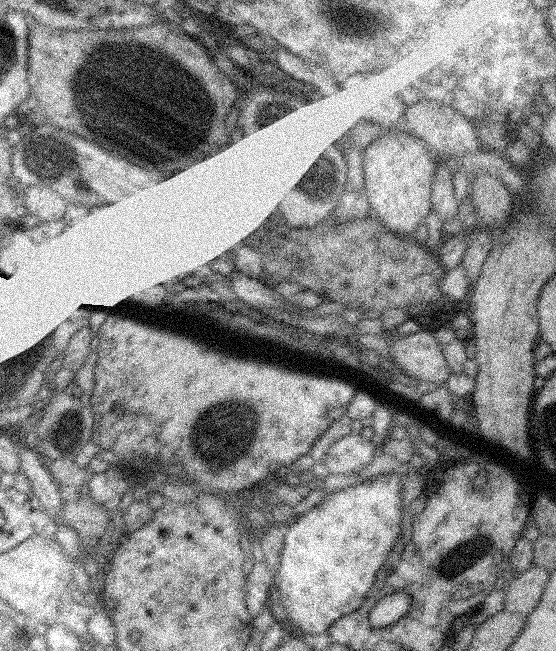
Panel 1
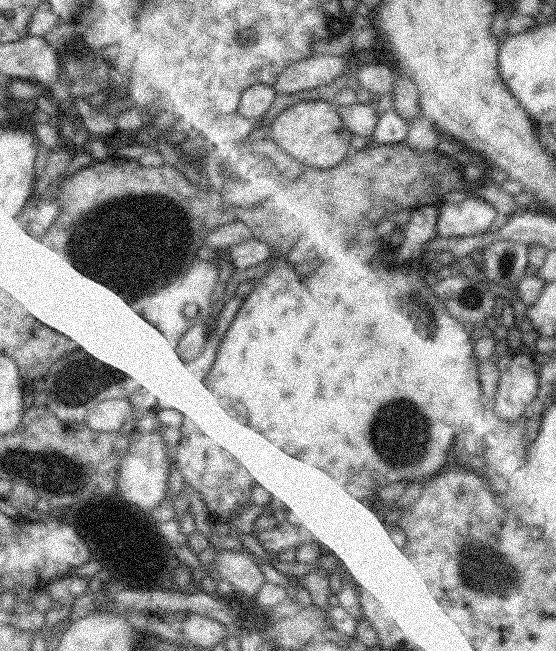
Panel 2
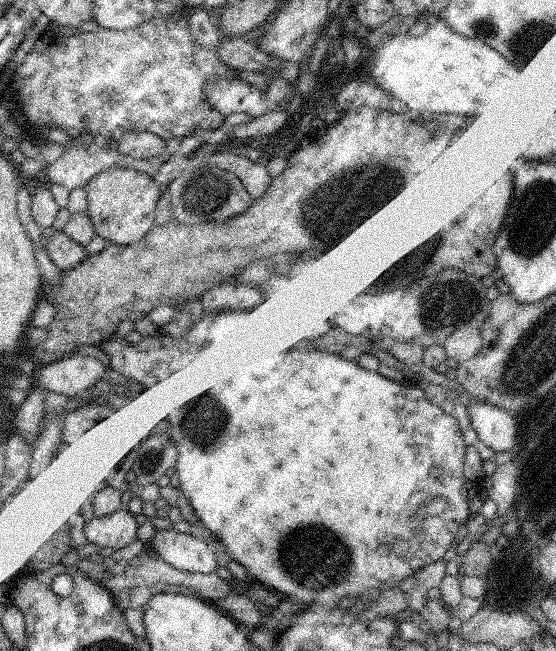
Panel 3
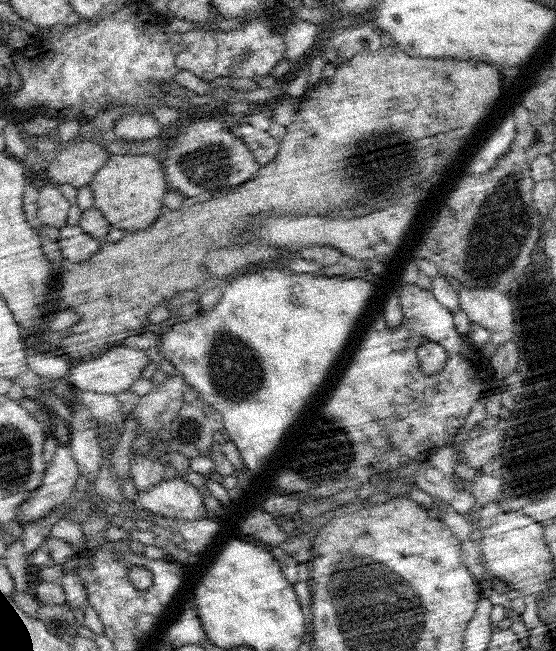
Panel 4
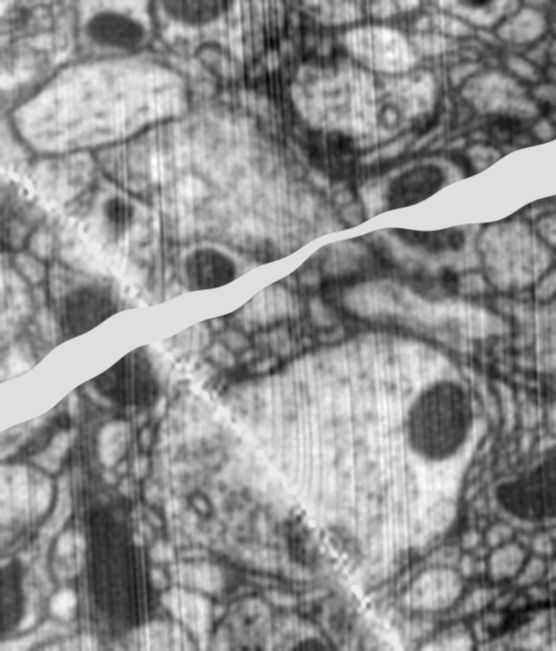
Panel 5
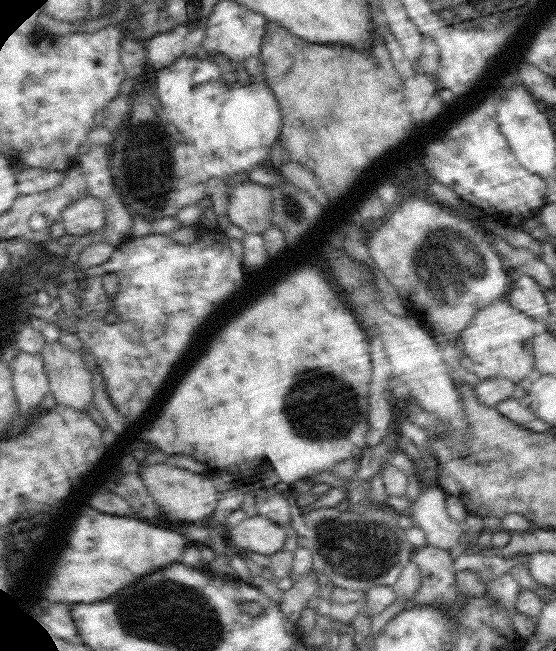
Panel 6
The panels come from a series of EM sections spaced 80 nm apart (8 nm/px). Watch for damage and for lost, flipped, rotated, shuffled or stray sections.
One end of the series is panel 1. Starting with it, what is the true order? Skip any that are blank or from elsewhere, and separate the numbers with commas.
1, 2, 3, 4, 5, 6

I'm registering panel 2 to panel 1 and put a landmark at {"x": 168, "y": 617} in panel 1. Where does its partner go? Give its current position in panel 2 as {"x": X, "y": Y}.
{"x": 483, "y": 593}

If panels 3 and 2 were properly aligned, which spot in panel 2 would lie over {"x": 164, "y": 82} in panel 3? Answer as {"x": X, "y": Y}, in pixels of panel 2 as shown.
{"x": 200, "y": 61}

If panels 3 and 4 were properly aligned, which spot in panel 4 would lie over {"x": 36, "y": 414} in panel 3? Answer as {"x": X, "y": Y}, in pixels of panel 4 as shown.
{"x": 87, "y": 415}

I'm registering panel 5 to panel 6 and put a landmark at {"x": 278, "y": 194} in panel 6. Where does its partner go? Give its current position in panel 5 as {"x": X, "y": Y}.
{"x": 194, "y": 267}

